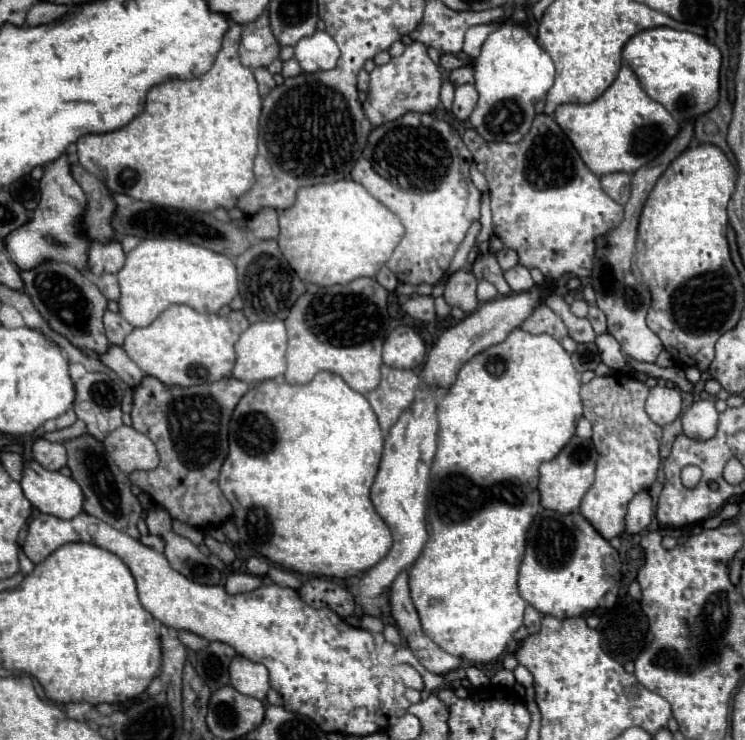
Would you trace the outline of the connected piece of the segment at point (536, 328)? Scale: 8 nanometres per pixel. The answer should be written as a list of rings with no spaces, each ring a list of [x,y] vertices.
[[[538,305],[532,315],[522,323],[522,329],[528,333],[548,333],[554,339],[562,339],[568,335],[568,329],[562,319],[554,315],[554,311],[550,311],[550,307],[546,305]]]

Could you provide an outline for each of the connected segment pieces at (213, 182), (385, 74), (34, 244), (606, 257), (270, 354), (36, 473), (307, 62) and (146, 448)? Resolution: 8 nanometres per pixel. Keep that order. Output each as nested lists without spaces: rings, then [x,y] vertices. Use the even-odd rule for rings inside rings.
[[[230,23],[222,41],[222,49],[218,51],[216,61],[208,73],[190,81],[154,85],[148,91],[146,109],[142,111],[142,115],[132,119],[126,127],[102,135],[80,137],[76,143],[80,165],[90,173],[92,169],[100,167],[100,175],[110,191],[124,193],[140,201],[204,213],[210,213],[218,207],[234,209],[236,201],[254,185],[252,163],[256,157],[258,121],[262,109],[254,73],[238,59],[240,33],[242,27]]]
[[[414,41],[400,57],[390,59],[390,63],[386,65],[378,65],[370,73],[370,89],[364,101],[364,115],[374,127],[378,127],[382,123],[402,117],[406,111],[430,113],[440,105],[440,85],[442,73],[438,65],[434,65],[428,57],[428,47],[424,43]]]
[[[66,155],[44,167],[44,177],[40,179],[40,203],[24,227],[6,237],[6,251],[18,269],[36,267],[42,261],[62,261],[74,265],[76,269],[86,269],[86,249],[90,243],[80,235],[80,217],[86,207],[84,191],[76,183],[70,171],[70,161]]]
[[[688,123],[684,129],[680,129],[680,133],[666,147],[666,151],[662,151],[662,155],[658,155],[658,159],[650,161],[646,167],[640,167],[636,173],[632,173],[632,195],[630,195],[628,203],[624,205],[626,207],[624,221],[614,231],[608,231],[606,235],[600,235],[596,239],[594,267],[592,267],[592,275],[590,275],[590,285],[596,291],[596,305],[608,317],[608,333],[614,335],[618,339],[618,343],[622,345],[622,351],[628,357],[636,359],[636,361],[654,363],[656,357],[662,351],[662,343],[660,343],[658,335],[652,333],[650,327],[646,325],[646,313],[648,313],[652,295],[648,291],[648,287],[642,285],[642,283],[638,283],[636,277],[630,271],[630,259],[632,259],[632,253],[634,253],[638,219],[640,219],[644,201],[646,201],[648,193],[652,191],[654,183],[658,181],[658,177],[662,175],[662,171],[666,171],[666,167],[670,165],[670,161],[676,159],[688,147],[688,143],[692,139],[692,133],[694,133],[692,131],[692,123]]]
[[[270,321],[270,323],[252,323],[236,341],[236,365],[234,365],[234,377],[242,379],[246,383],[258,383],[268,379],[280,379],[286,371],[286,329],[282,321]]]
[[[24,461],[20,487],[26,499],[40,511],[60,519],[72,519],[82,511],[82,489],[60,471],[48,471],[38,461]]]
[[[316,31],[312,37],[300,39],[294,49],[296,61],[300,63],[304,73],[334,69],[340,57],[336,41],[326,31]]]
[[[126,425],[112,431],[102,441],[102,445],[124,473],[132,473],[138,469],[156,469],[160,463],[154,443],[140,431]]]

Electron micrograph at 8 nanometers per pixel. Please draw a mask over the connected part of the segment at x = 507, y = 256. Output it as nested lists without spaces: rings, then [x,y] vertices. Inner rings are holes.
[[[510,249],[498,251],[498,253],[496,253],[496,259],[498,259],[498,263],[500,263],[500,267],[502,267],[504,271],[518,265],[518,253],[516,253],[516,251],[510,251]]]

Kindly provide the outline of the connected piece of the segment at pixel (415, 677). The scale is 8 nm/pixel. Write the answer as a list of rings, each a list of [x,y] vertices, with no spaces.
[[[396,665],[396,673],[404,681],[406,687],[412,687],[412,689],[418,689],[418,691],[422,689],[422,677],[412,665]]]

